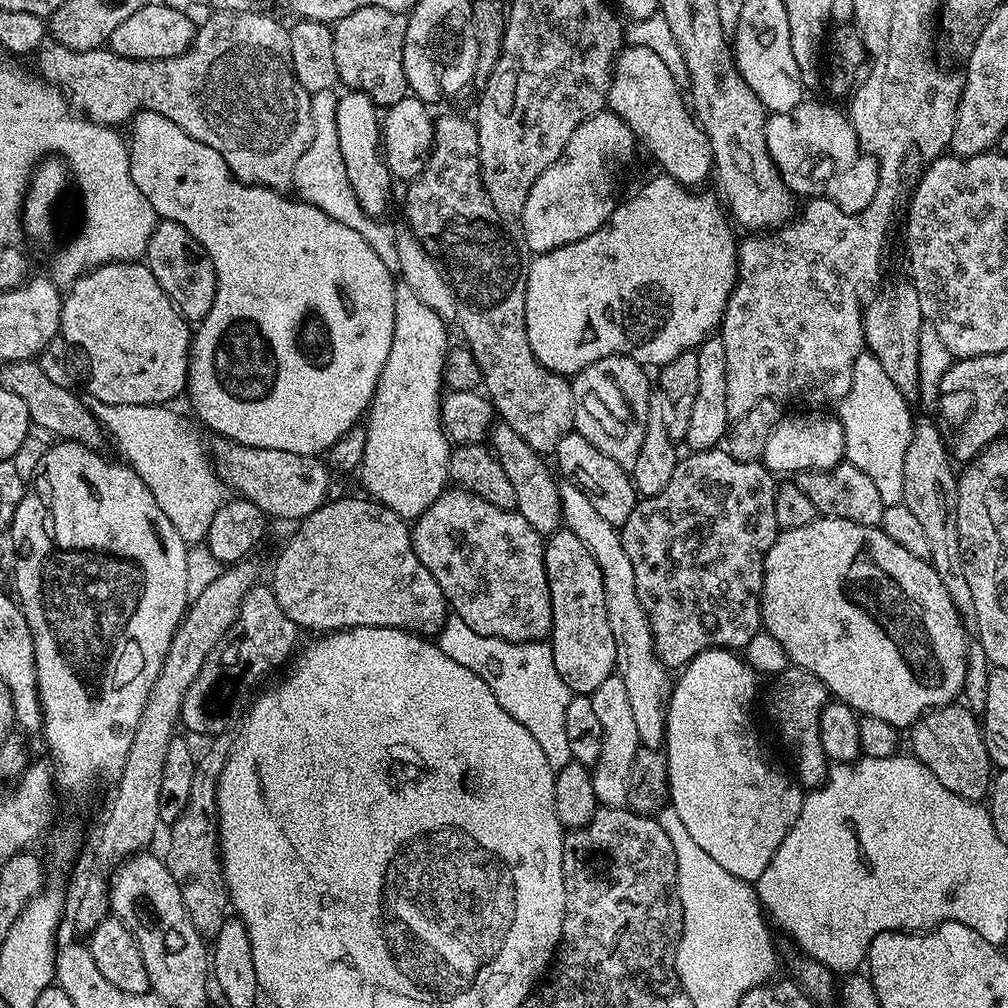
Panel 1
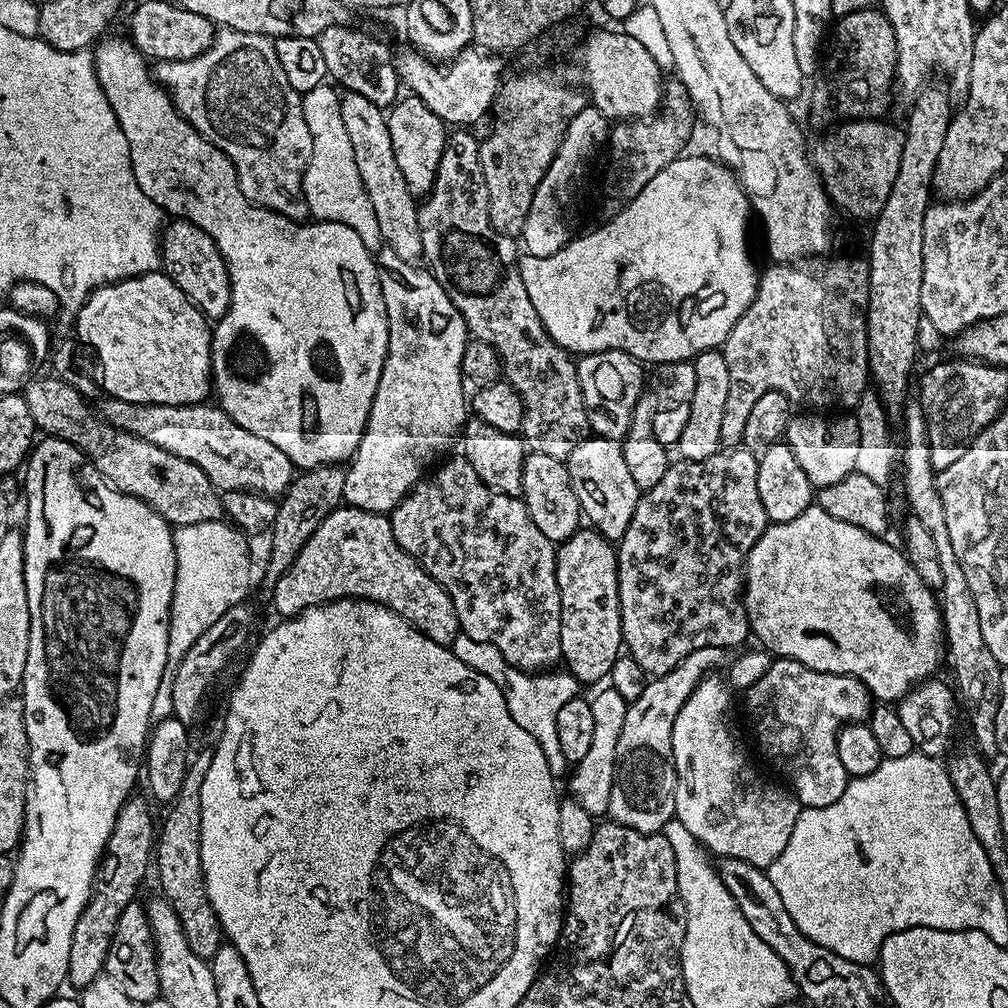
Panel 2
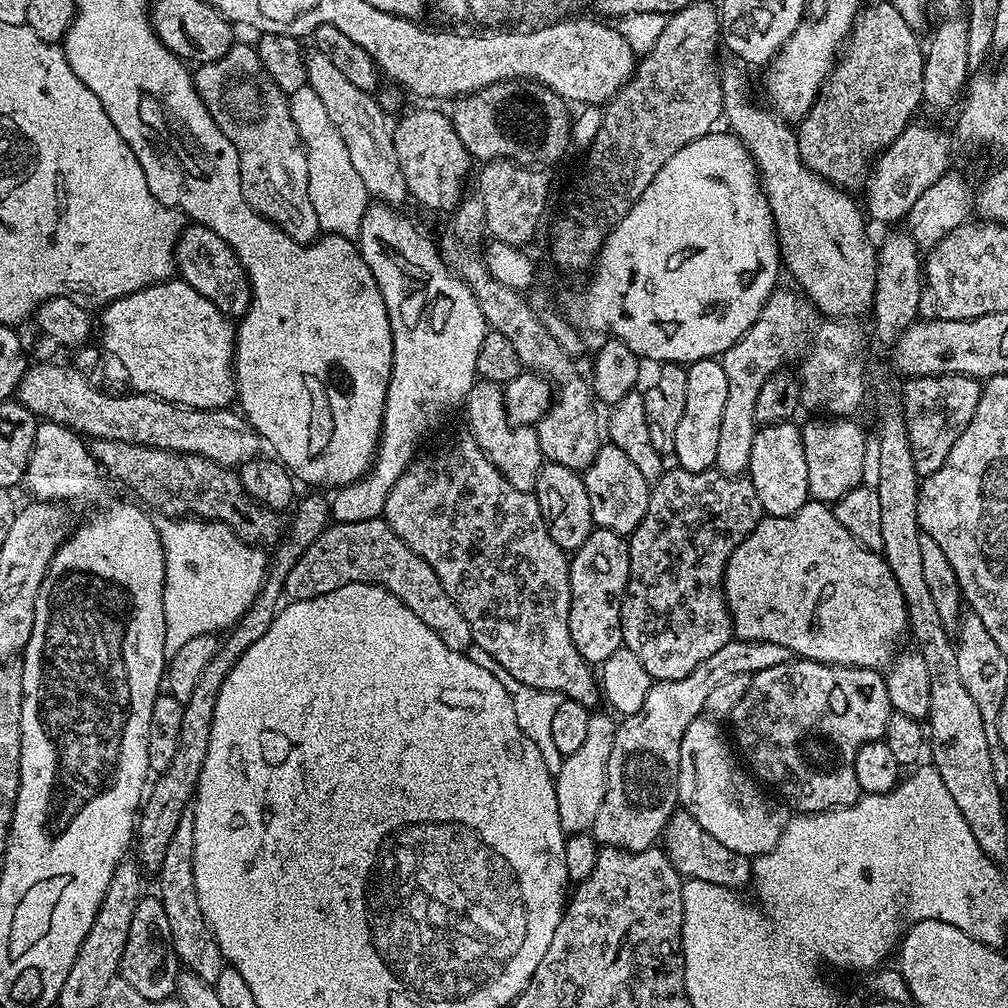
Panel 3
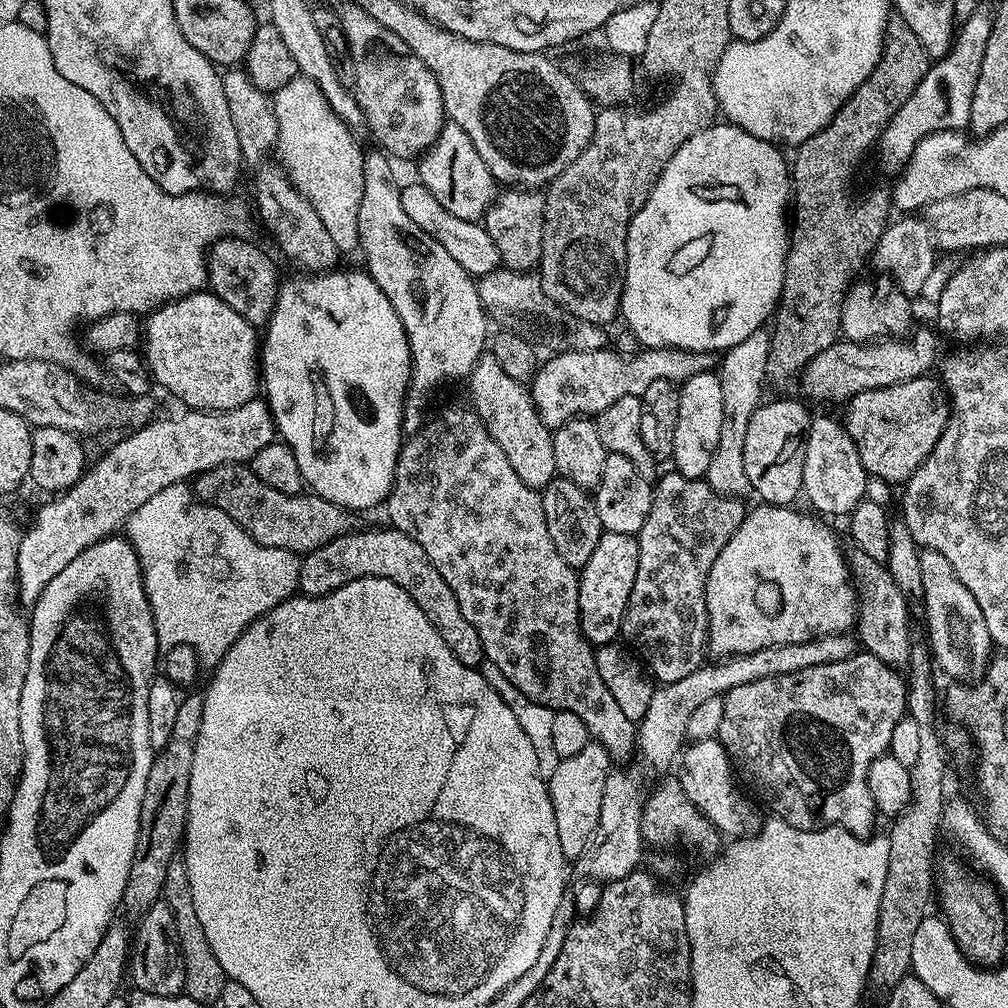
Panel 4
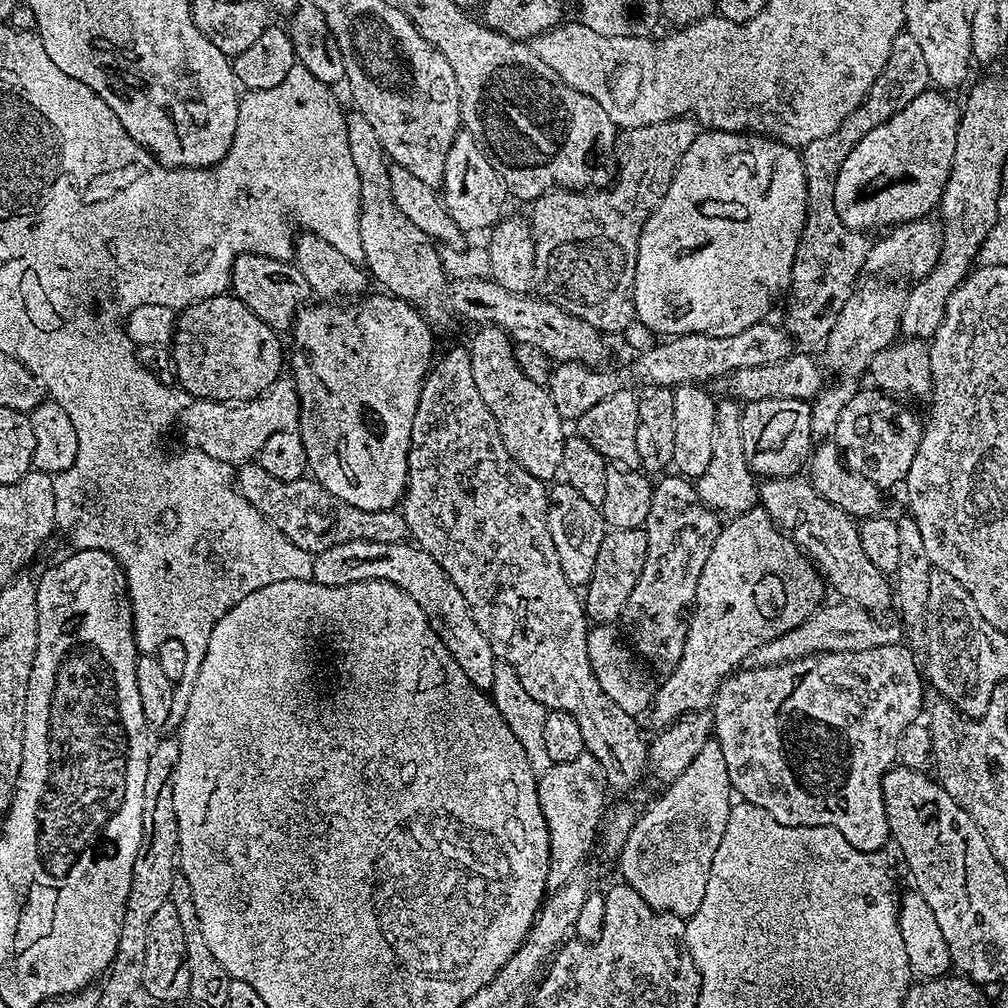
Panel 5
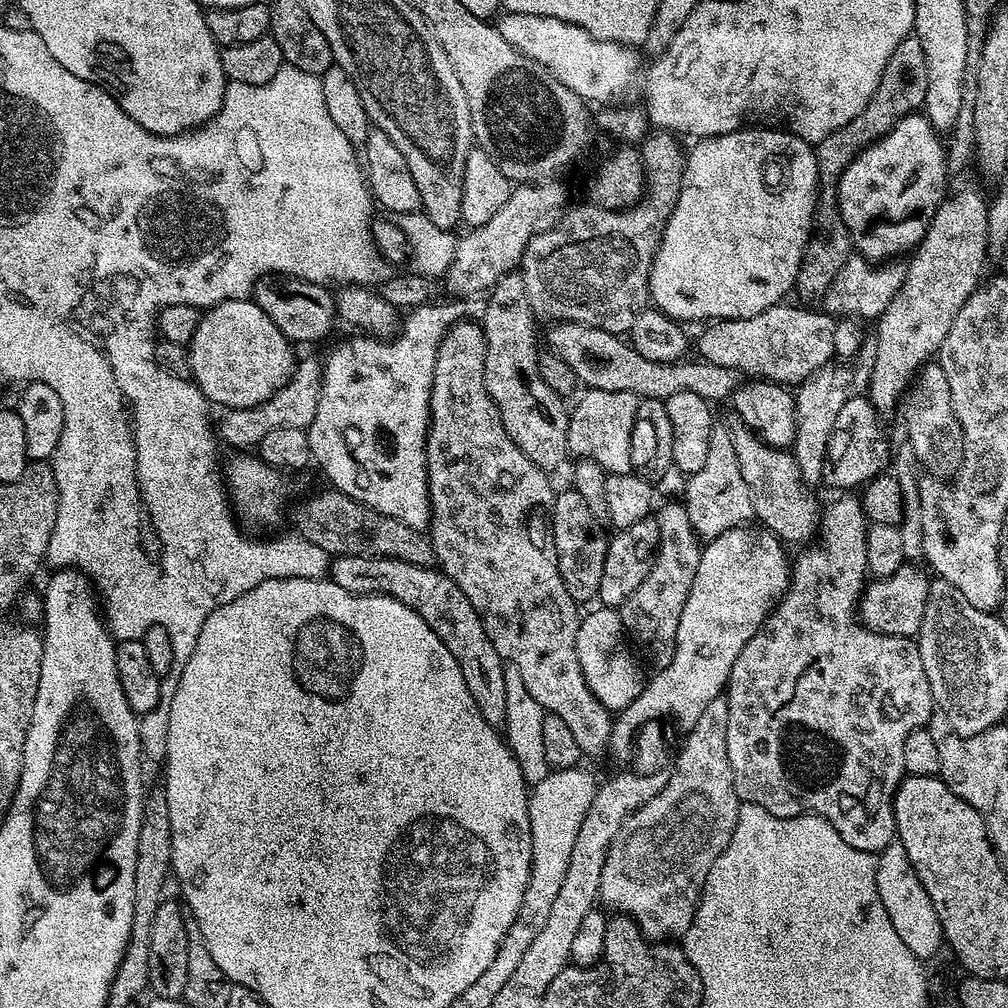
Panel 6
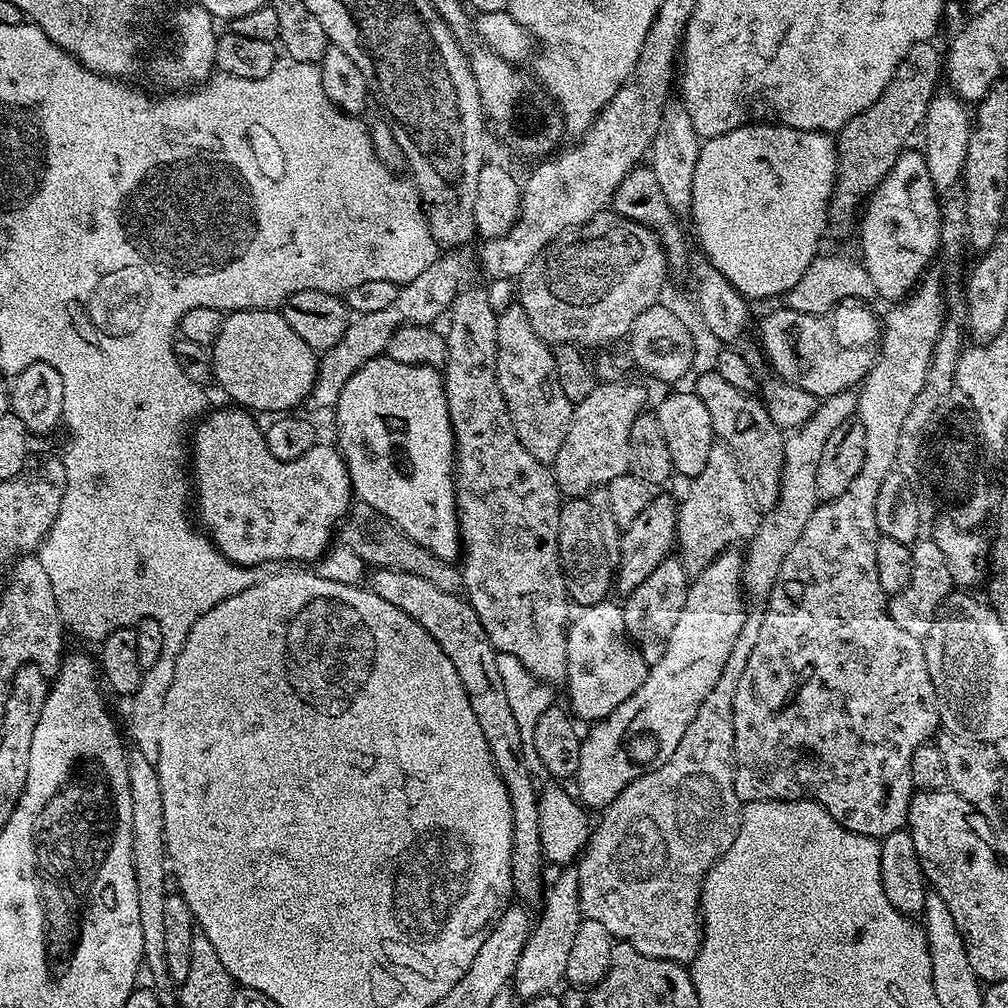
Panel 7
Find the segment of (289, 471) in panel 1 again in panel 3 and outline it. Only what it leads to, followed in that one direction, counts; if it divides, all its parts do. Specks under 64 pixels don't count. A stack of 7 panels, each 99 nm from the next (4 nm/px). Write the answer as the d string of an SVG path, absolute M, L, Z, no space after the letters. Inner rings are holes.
M33 363L20 379L16 398L39 419L61 424L86 438L128 441L183 455L202 455L231 468L255 459L259 453L259 436L243 415L233 409L182 407L137 392L116 397L98 390L89 380L85 373L69 363Z

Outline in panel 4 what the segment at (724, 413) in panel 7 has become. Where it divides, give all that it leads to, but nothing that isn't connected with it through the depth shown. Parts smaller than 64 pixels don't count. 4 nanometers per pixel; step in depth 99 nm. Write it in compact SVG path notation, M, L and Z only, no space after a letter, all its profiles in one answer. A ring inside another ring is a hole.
M852 550L852 553L850 551L847 553L846 559L854 577L858 597L858 615L854 632L858 640L858 635L860 635L860 640L864 643L863 651L869 656L886 662L891 668L903 669L910 658L914 639L914 634L911 634L908 626L910 602L904 597L902 590L898 590L898 582L894 582L887 567L874 562L874 558L870 558L870 554Z

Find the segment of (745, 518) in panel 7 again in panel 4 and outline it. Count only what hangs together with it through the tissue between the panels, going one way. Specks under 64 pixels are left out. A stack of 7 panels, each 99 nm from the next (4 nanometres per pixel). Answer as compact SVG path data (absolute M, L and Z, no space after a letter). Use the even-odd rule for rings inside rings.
M761 330L750 334L738 346L727 349L718 364L718 375L722 382L722 430L718 437L718 446L714 450L714 459L710 461L707 482L718 494L744 498L752 492L750 482L746 478L746 462L744 461L744 447L746 446L746 426L750 426L750 418L754 410L760 407L760 384L765 383L764 367L768 357L767 331Z

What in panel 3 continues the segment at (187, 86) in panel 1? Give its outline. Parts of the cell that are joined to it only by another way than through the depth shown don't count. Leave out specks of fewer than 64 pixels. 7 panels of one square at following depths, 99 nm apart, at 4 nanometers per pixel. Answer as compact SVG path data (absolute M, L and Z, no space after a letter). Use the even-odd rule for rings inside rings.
M233 43L232 49L222 58L199 65L194 72L194 83L196 93L202 98L206 110L214 118L222 134L226 134L226 138L234 142L234 150L238 150L240 185L246 202L259 216L267 218L299 244L311 244L321 235L322 221L318 210L314 210L314 202L310 202L308 151L304 149L298 126L294 126L289 93L281 90L274 78L266 74L266 66L262 66L262 58L258 58L251 43Z

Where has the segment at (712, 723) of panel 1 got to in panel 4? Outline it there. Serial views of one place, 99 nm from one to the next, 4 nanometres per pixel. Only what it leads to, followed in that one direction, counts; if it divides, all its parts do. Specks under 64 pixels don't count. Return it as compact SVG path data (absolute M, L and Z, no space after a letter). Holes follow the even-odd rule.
M719 739L691 741L679 754L679 766L678 783L682 790L686 790L686 798L690 798L692 805L700 811L701 816L705 816L716 827L721 837L753 836L760 831L762 816L756 813L757 805L747 795L744 797L740 793L741 785Z

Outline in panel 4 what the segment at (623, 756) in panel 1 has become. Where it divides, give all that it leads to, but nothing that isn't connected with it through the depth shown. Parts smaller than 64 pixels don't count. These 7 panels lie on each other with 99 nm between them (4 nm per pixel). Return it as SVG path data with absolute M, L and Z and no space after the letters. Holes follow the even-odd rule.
M589 742L570 758L561 760L548 779L550 802L554 806L554 823L558 826L558 843L562 845L562 854L566 858L577 858L587 850L591 836L598 826L601 813L603 791L610 773L608 751L600 744Z

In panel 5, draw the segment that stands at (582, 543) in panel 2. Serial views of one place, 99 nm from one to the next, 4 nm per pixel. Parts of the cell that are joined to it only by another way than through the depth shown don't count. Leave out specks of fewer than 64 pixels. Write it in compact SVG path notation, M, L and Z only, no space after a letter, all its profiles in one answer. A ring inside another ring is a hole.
M643 528L630 530L608 530L602 538L602 546L598 546L598 558L594 562L594 574L582 592L582 603L585 613L593 625L615 625L626 610L626 598L638 583L638 574L642 574L642 566L646 566L646 550L648 535Z

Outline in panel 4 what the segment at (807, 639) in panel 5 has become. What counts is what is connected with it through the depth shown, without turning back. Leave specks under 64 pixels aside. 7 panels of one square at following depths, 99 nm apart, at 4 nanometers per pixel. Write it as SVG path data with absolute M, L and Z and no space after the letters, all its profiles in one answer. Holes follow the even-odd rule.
M848 634L819 636L802 643L775 644L765 650L751 651L750 654L733 655L718 661L705 663L679 682L659 685L651 696L646 714L637 727L637 755L654 770L664 770L679 757L687 735L691 714L706 702L706 698L721 696L734 686L747 682L761 681L762 678L796 673L814 666L832 665L853 655L853 637Z

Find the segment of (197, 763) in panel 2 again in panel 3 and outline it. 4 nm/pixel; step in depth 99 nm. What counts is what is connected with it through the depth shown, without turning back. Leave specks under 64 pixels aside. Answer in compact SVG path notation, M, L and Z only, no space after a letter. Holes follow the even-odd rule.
M185 810L182 814L178 828L174 830L174 838L170 838L170 846L166 846L166 854L162 858L158 879L160 879L158 895L162 906L166 906L166 918L170 918L170 930L177 958L187 971L202 978L202 982L215 985L218 974L222 974L222 970L226 967L226 961L206 918L202 914L202 906L198 906L198 890L194 886L194 818L191 811Z

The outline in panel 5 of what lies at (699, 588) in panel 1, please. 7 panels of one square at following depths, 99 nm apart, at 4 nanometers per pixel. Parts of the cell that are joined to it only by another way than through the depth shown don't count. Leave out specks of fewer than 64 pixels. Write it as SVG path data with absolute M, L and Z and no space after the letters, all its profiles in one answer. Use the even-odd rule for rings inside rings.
M668 474L660 479L655 481L650 514L646 514L643 527L644 533L648 535L646 566L642 566L642 574L638 574L638 583L634 585L630 598L626 598L626 610L621 614L619 623L624 624L622 632L633 653L645 665L653 664L660 674L667 674L674 670L674 666L678 666L682 658L686 613L696 599L696 587L698 578L702 574L702 566L706 566L706 558L710 558L710 550L720 533L722 524L721 521L716 521L719 520L717 513L704 507L697 500L693 481L679 474Z

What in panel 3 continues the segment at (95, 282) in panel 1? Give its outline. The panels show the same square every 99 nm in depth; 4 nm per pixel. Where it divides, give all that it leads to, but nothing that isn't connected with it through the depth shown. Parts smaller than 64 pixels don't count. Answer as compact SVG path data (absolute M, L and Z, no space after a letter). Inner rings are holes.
M173 278L146 286L103 305L101 312L104 313L98 316L99 343L107 355L109 352L124 367L137 393L202 409L227 409L236 400L233 321L186 281Z

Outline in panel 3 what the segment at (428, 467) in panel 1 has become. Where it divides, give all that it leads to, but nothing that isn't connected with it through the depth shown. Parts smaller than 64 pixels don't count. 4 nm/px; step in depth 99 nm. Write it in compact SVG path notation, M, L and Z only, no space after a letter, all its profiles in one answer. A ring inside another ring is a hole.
M383 202L369 203L368 209L364 211L358 237L360 256L366 266L370 266L370 274L374 274L382 302L386 302L386 314L390 318L392 331L392 369L376 458L361 480L355 480L353 484L331 493L330 516L338 524L366 522L383 517L386 498L390 490L394 490L394 482L402 478L408 465L421 451L420 443L443 422L447 412L463 405L468 392L476 383L478 350L482 350L482 338L486 338L490 331L488 319L482 314L482 306L478 306L471 288L445 264L439 247L433 241L431 244L410 221L403 220L396 212L399 211L395 207Z

